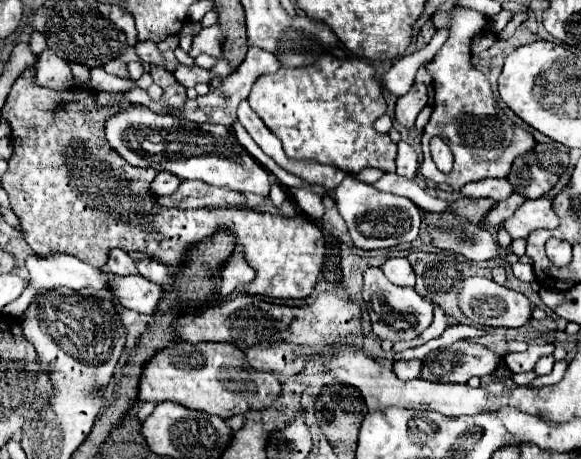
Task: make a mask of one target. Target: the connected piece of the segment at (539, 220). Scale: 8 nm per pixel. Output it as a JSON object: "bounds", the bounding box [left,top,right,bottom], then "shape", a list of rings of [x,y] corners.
{"bounds":[505,199,559,239],"shape":[[[527,199],[515,213],[505,221],[505,227],[513,239],[527,239],[535,229],[555,229],[559,217],[551,207],[551,199]]]}

